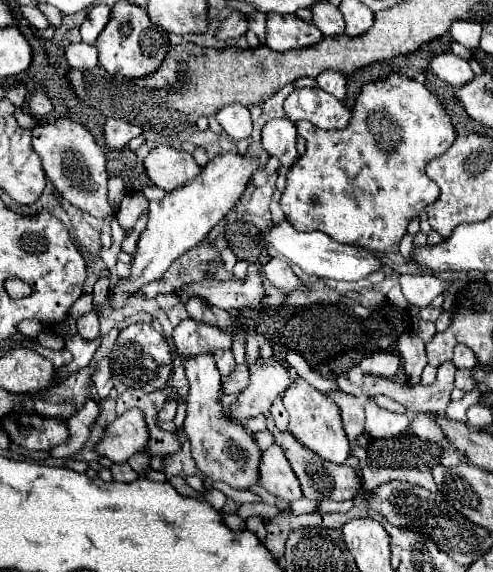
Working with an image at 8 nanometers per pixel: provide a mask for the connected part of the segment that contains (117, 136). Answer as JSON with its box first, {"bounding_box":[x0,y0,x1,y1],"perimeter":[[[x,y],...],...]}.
{"bounding_box":[105,119,143,149],"perimeter":[[[107,119],[105,123],[105,143],[111,149],[123,149],[133,137],[141,135],[143,129],[137,125],[131,125],[121,119]]]}

